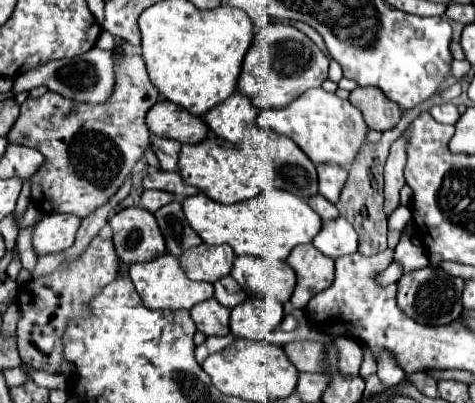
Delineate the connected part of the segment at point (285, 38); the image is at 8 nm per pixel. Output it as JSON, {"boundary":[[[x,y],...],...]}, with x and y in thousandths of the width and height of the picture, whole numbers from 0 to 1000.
{"boundary":[[[568,55],[535,94],[526,124],[514,139],[509,179],[501,194],[501,228],[531,243],[535,263],[552,273],[598,268],[644,223],[674,213],[686,194],[691,194],[691,139],[682,139],[678,124],[619,65]]]}

